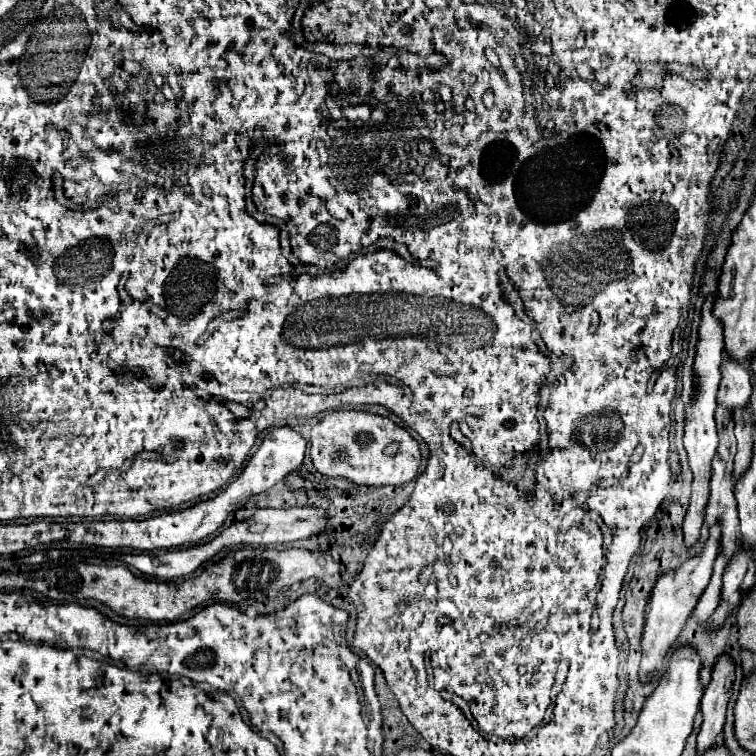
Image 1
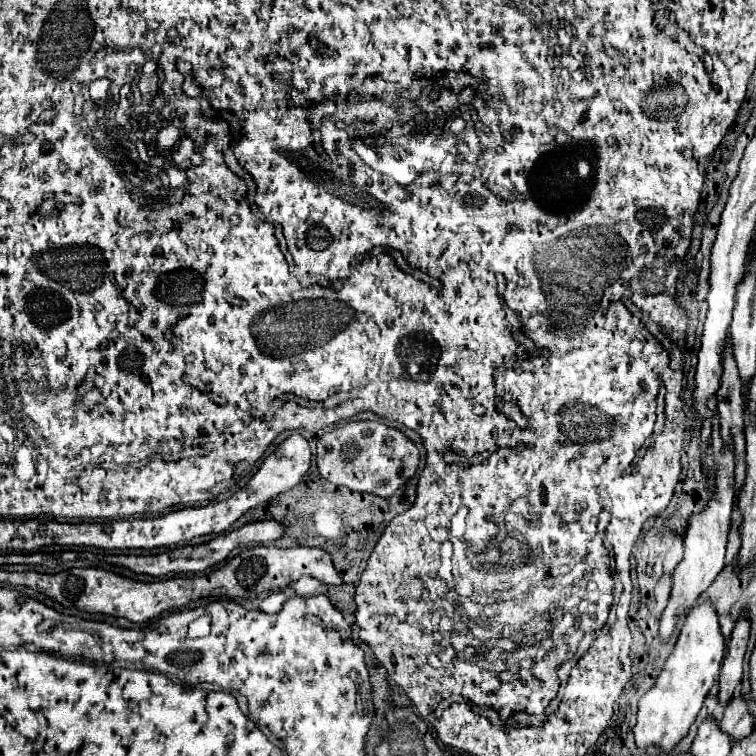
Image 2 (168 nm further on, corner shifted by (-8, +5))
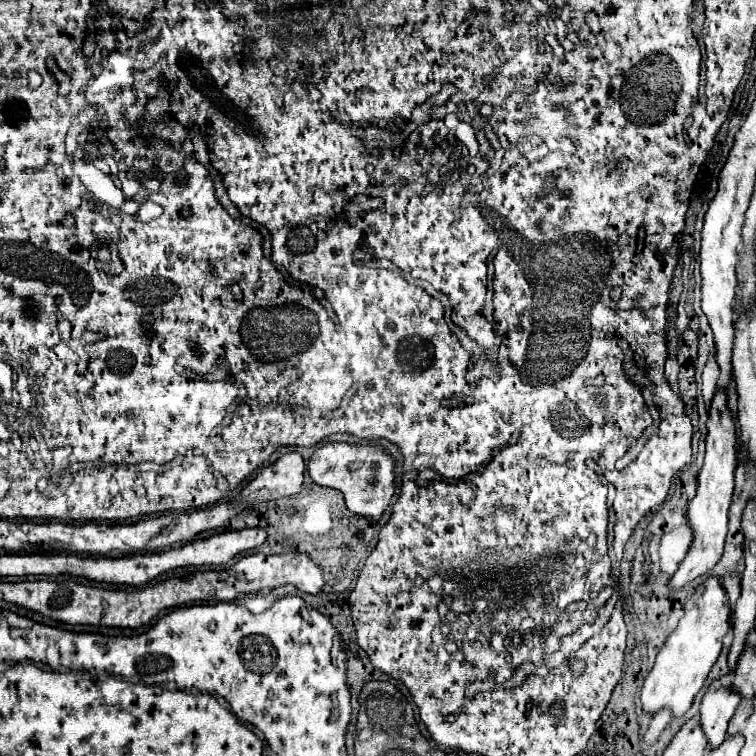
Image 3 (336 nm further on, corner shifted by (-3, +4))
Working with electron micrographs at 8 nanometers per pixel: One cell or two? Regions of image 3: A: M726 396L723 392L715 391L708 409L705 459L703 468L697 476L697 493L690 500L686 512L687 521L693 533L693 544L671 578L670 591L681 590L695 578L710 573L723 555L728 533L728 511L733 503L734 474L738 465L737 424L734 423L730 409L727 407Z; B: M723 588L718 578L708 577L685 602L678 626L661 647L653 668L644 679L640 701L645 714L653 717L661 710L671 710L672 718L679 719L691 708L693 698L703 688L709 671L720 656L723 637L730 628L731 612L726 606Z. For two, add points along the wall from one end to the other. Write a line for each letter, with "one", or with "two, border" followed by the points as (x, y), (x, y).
A: one
B: one

